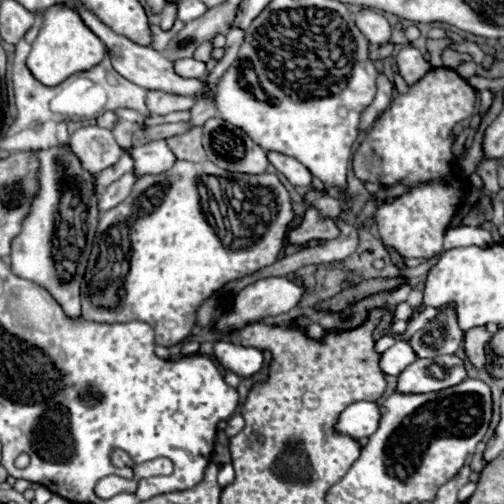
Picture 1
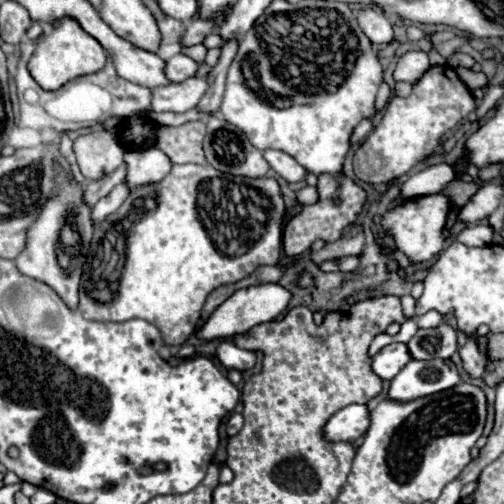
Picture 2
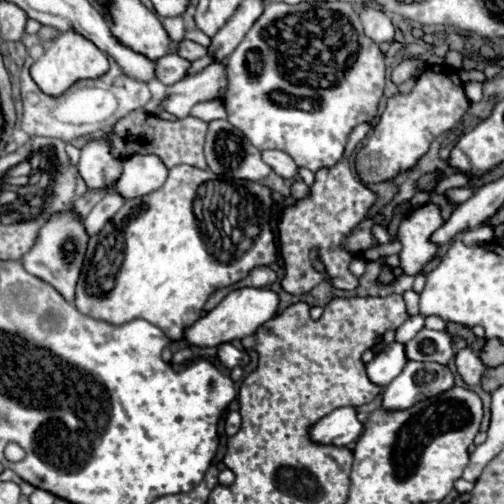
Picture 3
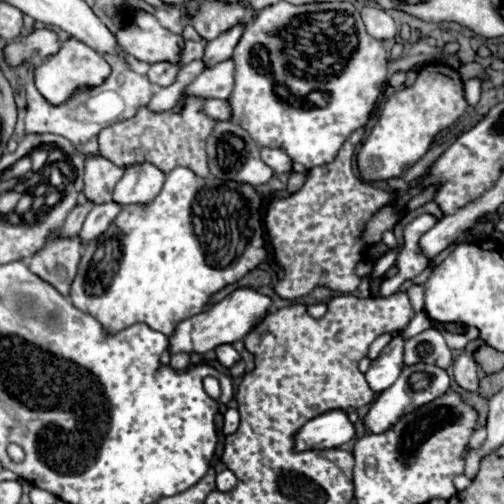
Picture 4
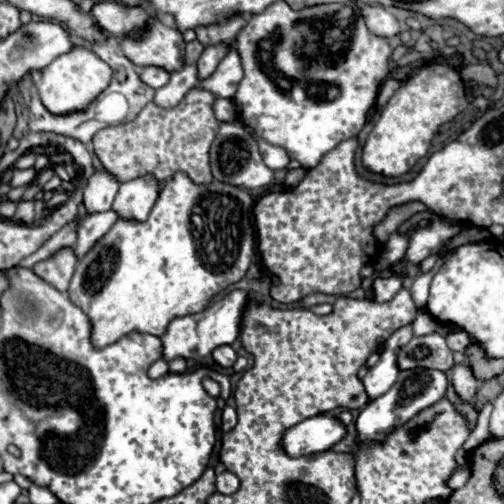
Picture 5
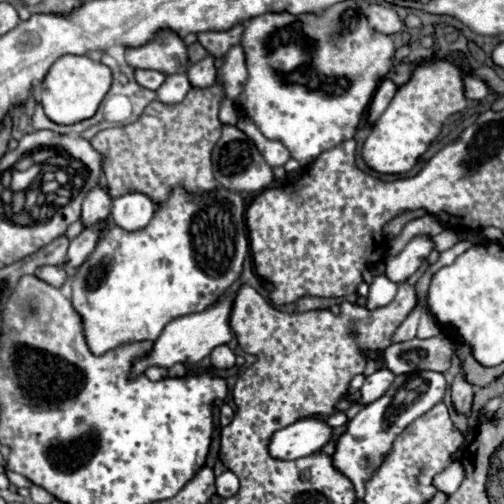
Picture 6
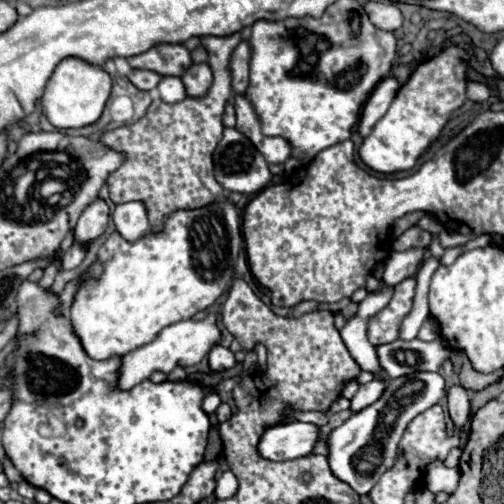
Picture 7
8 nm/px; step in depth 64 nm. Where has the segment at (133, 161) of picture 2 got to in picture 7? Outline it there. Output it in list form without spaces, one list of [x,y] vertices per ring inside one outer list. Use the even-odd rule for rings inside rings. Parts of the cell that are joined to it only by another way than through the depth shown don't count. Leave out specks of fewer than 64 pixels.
[[[128,202],[128,204],[118,204],[112,220],[116,224],[116,230],[120,232],[120,236],[126,242],[136,242],[138,238],[144,238],[150,230],[146,212],[144,212],[144,204],[140,202]]]

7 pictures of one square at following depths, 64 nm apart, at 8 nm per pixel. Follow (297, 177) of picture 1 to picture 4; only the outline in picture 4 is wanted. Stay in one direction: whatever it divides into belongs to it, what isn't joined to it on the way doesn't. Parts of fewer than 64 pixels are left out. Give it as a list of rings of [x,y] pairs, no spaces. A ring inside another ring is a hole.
[[[262,148],[260,156],[264,164],[268,164],[274,172],[292,172],[292,160],[290,156],[280,148]]]

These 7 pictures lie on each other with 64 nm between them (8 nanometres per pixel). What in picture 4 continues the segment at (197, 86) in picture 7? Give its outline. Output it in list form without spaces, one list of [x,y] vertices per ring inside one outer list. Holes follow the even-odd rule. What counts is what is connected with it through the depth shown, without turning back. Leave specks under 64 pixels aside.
[[[240,24],[240,26],[232,28],[232,32],[224,32],[224,36],[218,36],[216,40],[208,42],[208,44],[206,44],[204,58],[202,58],[204,64],[206,64],[208,68],[212,68],[212,66],[216,66],[218,62],[228,60],[228,58],[232,56],[232,52],[234,52],[234,48],[236,48],[242,32],[244,32],[244,26]]]

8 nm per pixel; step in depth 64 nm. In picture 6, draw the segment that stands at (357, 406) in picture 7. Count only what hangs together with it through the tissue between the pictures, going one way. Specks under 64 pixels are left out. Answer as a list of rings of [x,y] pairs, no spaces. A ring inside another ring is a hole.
[[[386,368],[384,370],[376,370],[372,376],[366,378],[364,386],[360,388],[360,400],[358,400],[358,404],[364,406],[364,404],[370,404],[370,402],[378,400],[390,388],[392,380],[394,380],[394,376]]]

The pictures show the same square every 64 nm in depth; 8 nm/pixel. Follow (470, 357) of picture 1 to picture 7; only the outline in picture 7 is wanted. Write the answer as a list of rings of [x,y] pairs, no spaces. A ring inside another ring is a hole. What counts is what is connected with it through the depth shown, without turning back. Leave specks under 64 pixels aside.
[[[452,386],[448,390],[448,412],[450,418],[456,426],[456,430],[462,430],[466,420],[470,418],[470,392],[460,388],[460,386]]]

